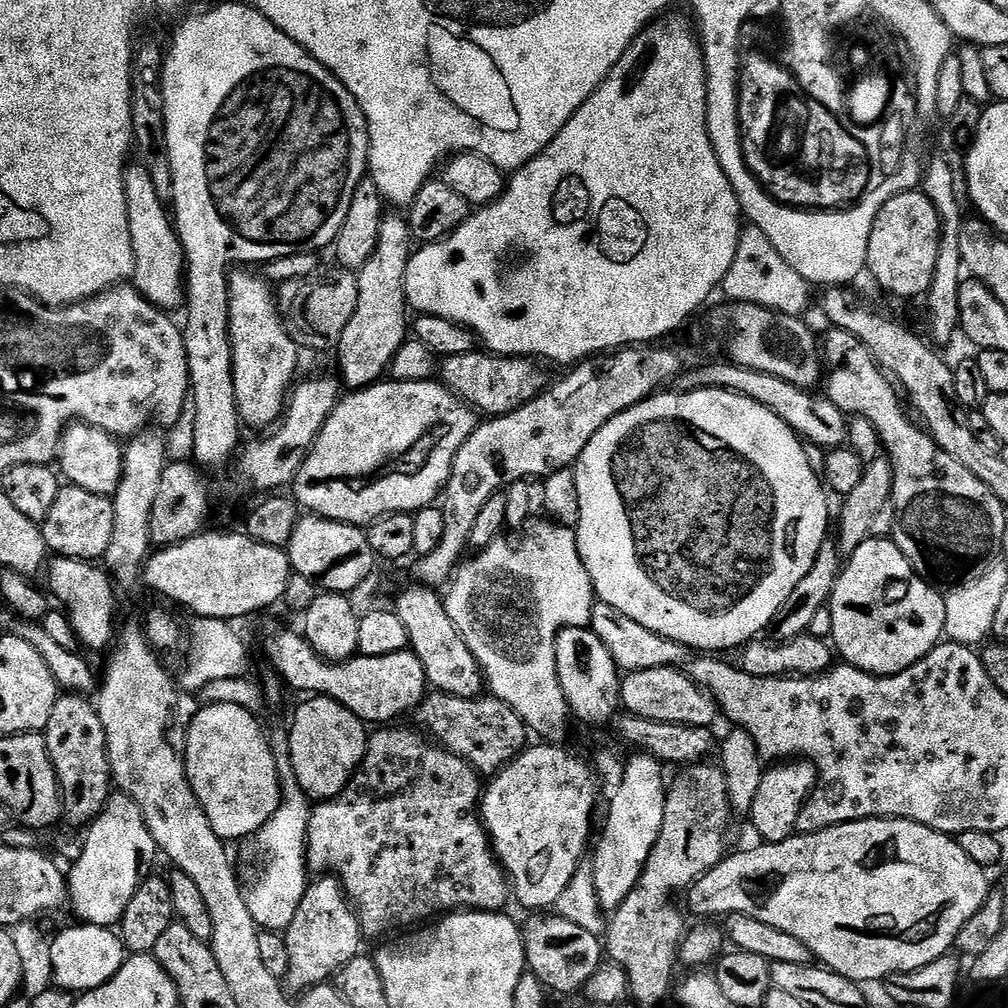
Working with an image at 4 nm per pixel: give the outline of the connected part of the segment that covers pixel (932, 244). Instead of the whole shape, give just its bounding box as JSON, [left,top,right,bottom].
[866,190,940,300]

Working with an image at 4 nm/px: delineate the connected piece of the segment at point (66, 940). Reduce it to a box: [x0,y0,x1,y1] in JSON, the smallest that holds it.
[51,924,126,994]

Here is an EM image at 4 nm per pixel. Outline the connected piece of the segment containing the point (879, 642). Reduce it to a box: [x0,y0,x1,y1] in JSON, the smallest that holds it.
[830,538,946,676]

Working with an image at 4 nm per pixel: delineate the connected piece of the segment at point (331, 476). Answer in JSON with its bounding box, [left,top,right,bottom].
[294,378,477,526]

